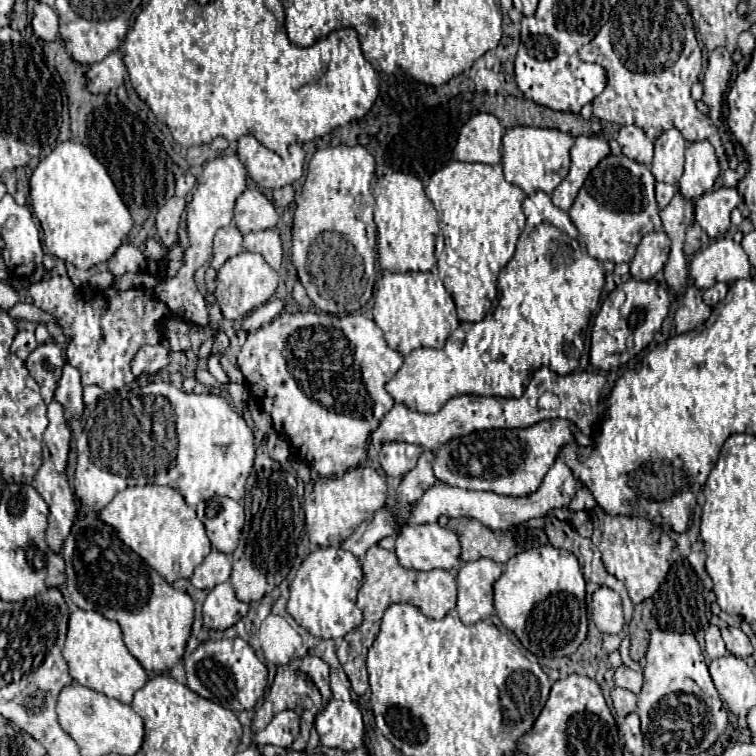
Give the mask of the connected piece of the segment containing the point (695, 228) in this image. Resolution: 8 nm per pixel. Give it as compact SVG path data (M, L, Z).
M693 223L689 229L687 229L687 239L685 239L685 255L691 257L693 253L697 253L699 249L703 249L705 245L709 245L709 239L707 235L703 233L703 229L699 227L699 223Z

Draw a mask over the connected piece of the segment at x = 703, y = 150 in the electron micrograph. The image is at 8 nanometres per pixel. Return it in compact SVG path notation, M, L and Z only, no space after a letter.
M695 141L685 151L685 173L679 179L679 191L687 199L695 199L713 189L719 171L715 147L709 141Z

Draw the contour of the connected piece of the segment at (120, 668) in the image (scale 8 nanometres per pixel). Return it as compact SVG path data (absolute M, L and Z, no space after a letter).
M77 609L71 613L63 657L69 665L69 675L73 677L73 681L125 705L129 705L133 695L147 683L147 671L127 651L119 623L105 619L95 611Z

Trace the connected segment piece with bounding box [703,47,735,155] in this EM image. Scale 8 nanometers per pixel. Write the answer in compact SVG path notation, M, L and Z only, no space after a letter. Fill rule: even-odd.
M717 47L709 55L709 65L703 77L703 103L709 107L709 117L721 133L721 141L727 155L733 155L733 143L723 127L723 99L729 89L729 79L735 69L735 63L725 47Z

